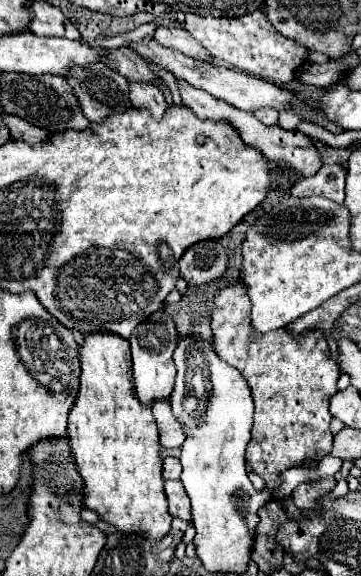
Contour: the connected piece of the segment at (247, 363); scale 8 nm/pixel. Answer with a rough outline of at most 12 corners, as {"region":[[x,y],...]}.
{"region":[[216,292],[214,348],[254,396],[246,460],[278,474],[332,448],[340,368],[322,330],[252,330]]}

